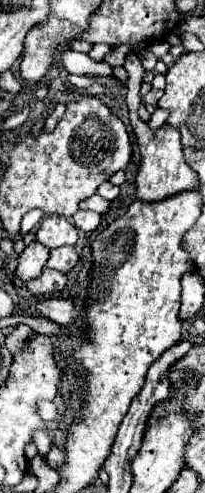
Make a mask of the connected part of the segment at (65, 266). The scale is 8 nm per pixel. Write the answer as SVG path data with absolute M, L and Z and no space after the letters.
M61 246L57 250L51 250L49 254L51 256L49 256L45 266L51 268L51 270L59 270L63 274L67 274L77 264L77 260L79 260L79 256L75 252L75 246Z

